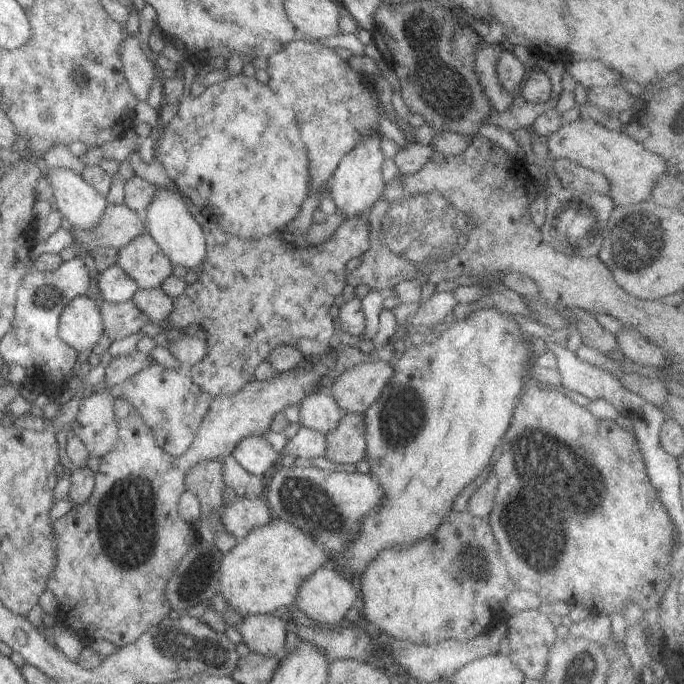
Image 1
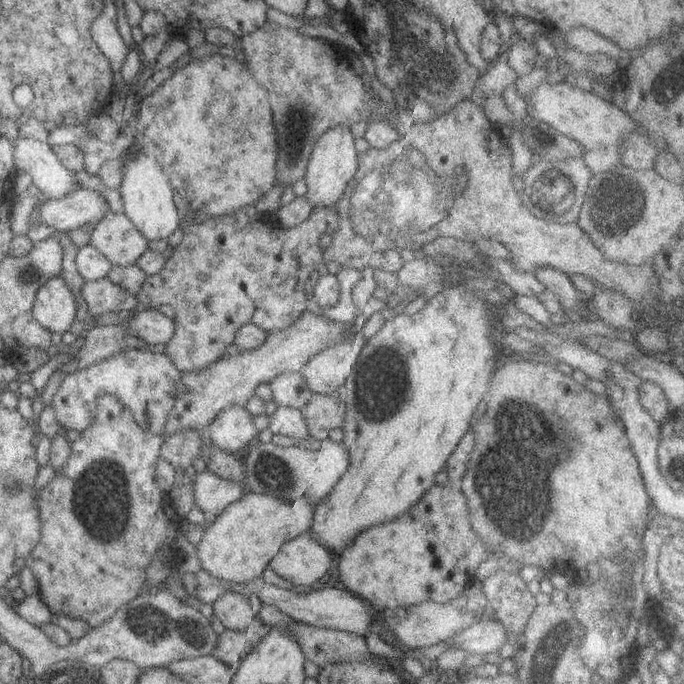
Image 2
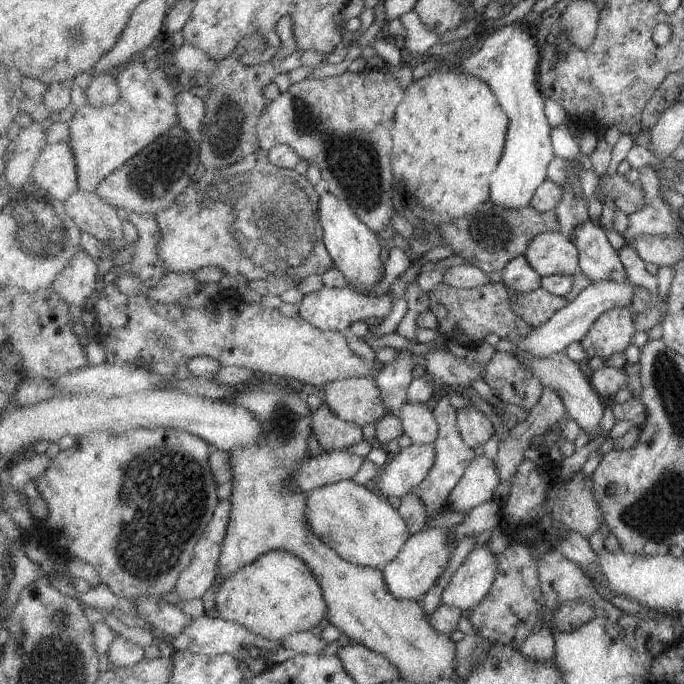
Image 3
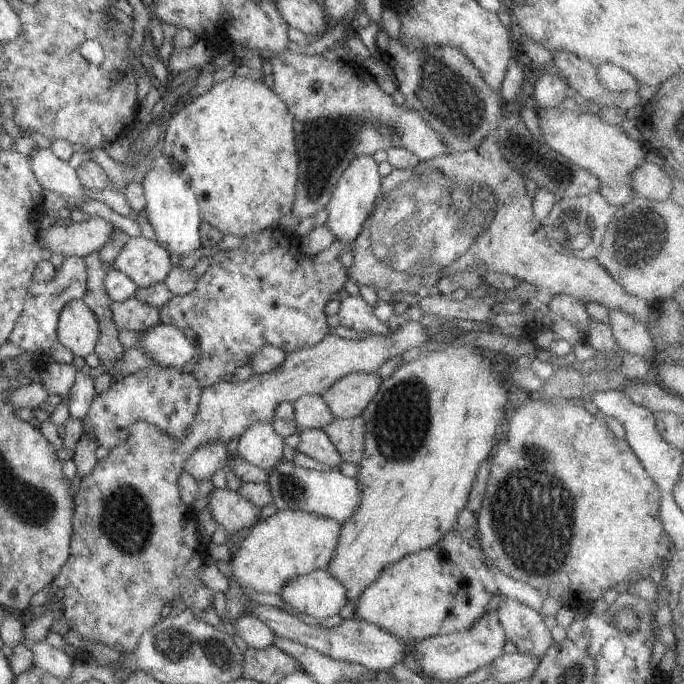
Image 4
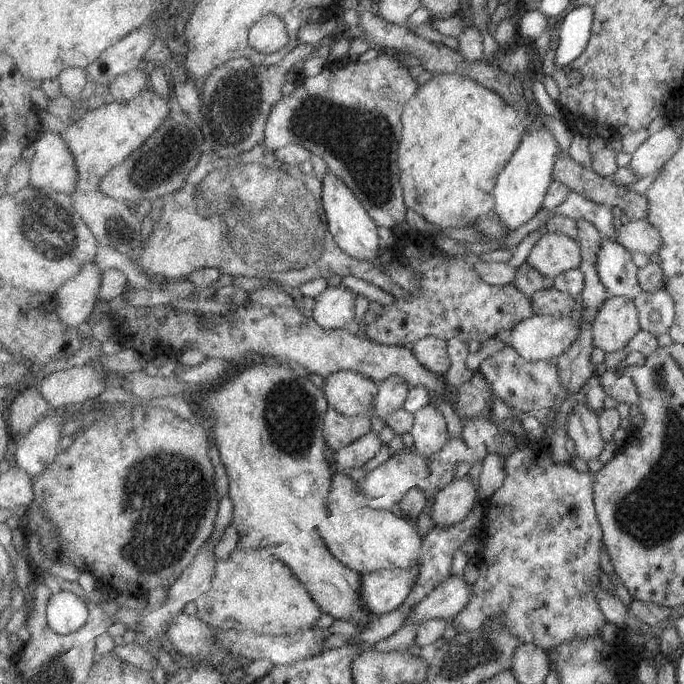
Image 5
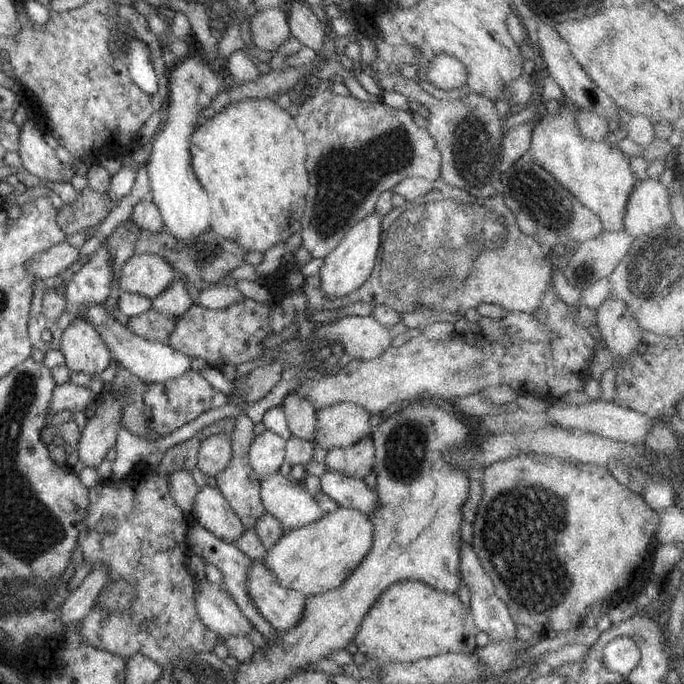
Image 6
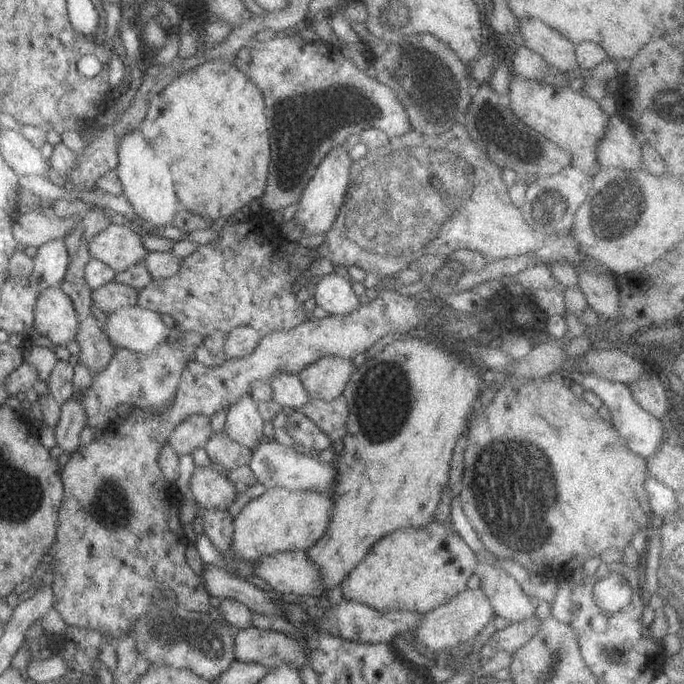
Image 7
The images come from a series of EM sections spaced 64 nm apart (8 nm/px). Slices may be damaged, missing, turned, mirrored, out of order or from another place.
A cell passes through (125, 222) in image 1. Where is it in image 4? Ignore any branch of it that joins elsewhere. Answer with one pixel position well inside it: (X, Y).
(79, 240)

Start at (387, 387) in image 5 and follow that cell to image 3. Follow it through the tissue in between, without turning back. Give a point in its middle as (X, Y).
(393, 382)

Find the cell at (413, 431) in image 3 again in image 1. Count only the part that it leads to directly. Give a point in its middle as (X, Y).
(254, 454)

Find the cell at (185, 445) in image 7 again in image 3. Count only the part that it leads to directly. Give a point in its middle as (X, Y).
(476, 429)

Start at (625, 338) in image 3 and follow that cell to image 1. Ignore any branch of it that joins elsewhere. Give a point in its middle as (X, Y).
(80, 323)

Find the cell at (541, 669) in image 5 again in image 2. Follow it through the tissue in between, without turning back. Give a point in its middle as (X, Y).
(119, 677)

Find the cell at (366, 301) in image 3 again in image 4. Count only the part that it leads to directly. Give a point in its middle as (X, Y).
(353, 313)

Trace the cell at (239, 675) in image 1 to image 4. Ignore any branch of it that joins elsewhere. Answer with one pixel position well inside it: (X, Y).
(267, 666)

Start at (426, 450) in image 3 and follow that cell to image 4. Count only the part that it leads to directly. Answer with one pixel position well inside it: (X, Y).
(327, 494)

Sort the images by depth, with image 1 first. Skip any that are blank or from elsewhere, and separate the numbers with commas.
1, 2, 4, 7, 5, 6, 3

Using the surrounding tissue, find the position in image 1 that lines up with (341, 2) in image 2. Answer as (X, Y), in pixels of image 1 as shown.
(367, 24)

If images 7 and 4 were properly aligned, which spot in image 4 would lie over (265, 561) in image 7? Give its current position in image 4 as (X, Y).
(280, 578)

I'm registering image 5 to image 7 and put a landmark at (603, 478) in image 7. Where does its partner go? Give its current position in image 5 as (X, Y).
(71, 500)

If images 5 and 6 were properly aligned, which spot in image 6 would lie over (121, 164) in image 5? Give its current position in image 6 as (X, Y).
(585, 204)

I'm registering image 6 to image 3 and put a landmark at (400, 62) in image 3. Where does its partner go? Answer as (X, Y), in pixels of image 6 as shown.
(302, 87)

